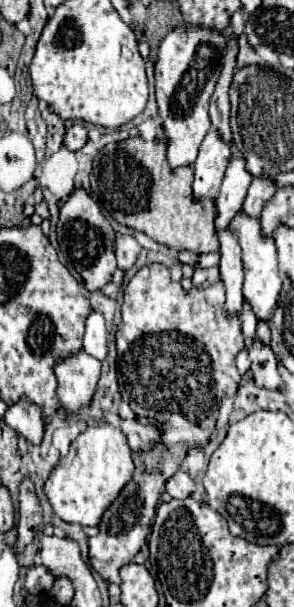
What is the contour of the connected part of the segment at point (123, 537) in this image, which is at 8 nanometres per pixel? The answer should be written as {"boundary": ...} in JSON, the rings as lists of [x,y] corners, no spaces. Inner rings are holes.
{"boundary":[[[153,263],[135,273],[125,289],[123,301],[123,321],[117,329],[117,371],[119,371],[119,387],[121,393],[131,393],[129,405],[135,413],[157,419],[163,425],[163,445],[157,445],[149,451],[133,453],[135,473],[133,479],[125,485],[121,495],[111,503],[99,523],[99,535],[89,539],[89,561],[91,567],[107,581],[121,583],[119,569],[127,565],[143,547],[145,537],[155,519],[157,501],[161,499],[161,491],[165,481],[175,475],[185,459],[185,453],[195,445],[205,445],[209,435],[215,429],[215,421],[219,415],[221,401],[229,395],[229,387],[239,387],[241,375],[235,367],[235,355],[243,349],[241,335],[241,319],[225,317],[221,307],[225,301],[223,283],[215,283],[207,289],[191,289],[189,293],[181,289],[181,283],[173,281],[169,269],[165,265]]]}

